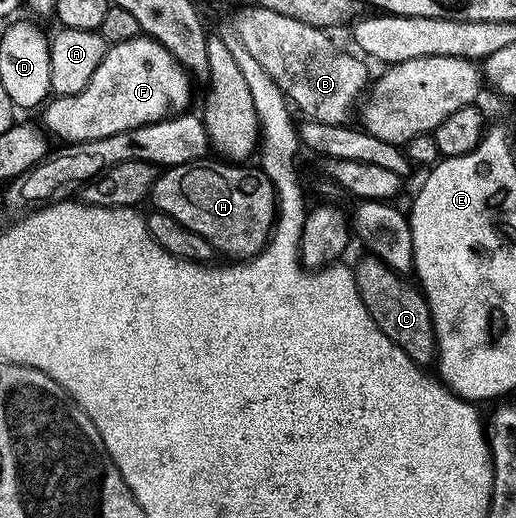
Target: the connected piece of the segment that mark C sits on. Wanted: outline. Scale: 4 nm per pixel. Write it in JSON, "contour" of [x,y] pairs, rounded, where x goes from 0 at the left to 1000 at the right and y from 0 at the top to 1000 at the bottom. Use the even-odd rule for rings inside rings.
{"contour":[[[703,494],[696,508],[686,508],[688,546],[692,564],[700,564],[700,579],[723,610],[723,625],[762,656],[777,680],[793,687],[812,707],[833,708],[845,697],[843,635],[831,602],[831,587],[820,575],[820,564],[810,550],[789,546],[791,539],[748,514],[736,498]]]}

